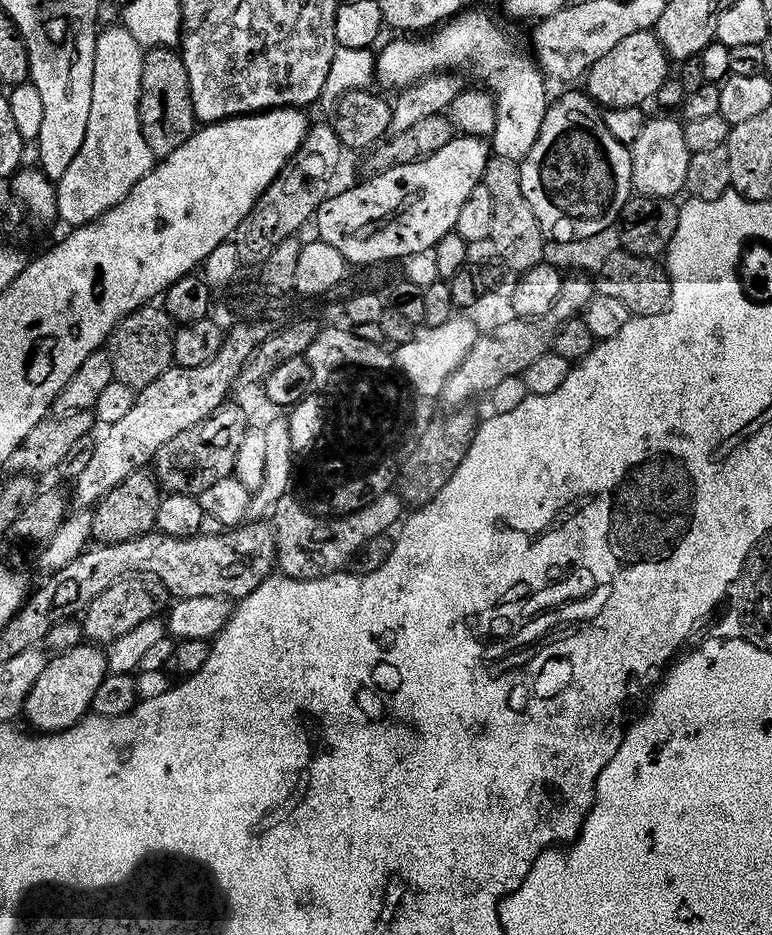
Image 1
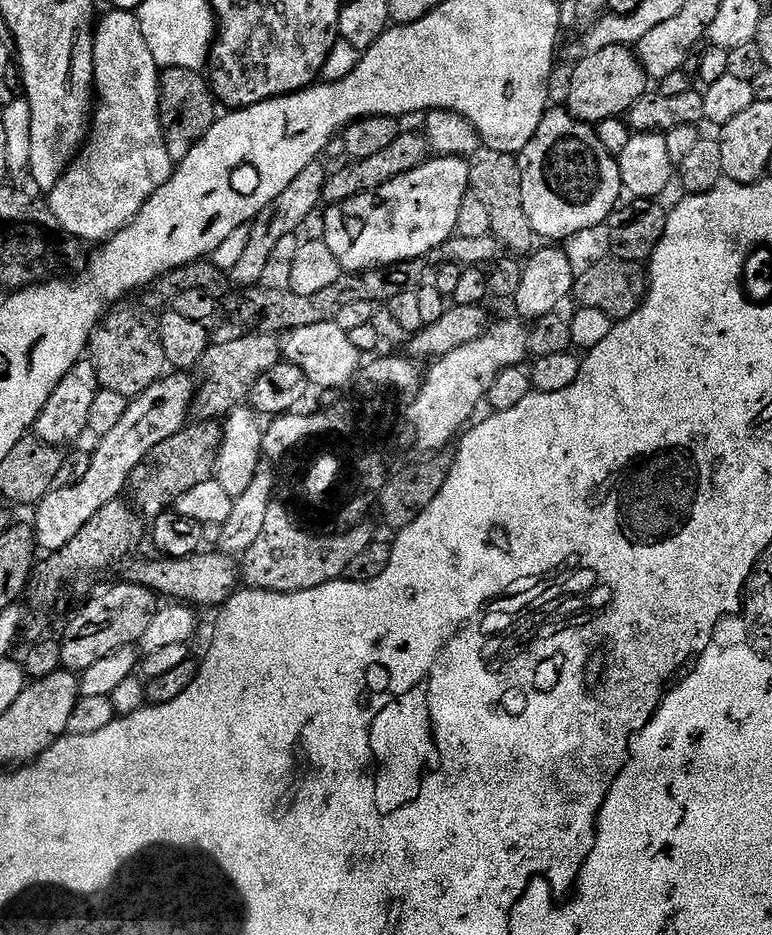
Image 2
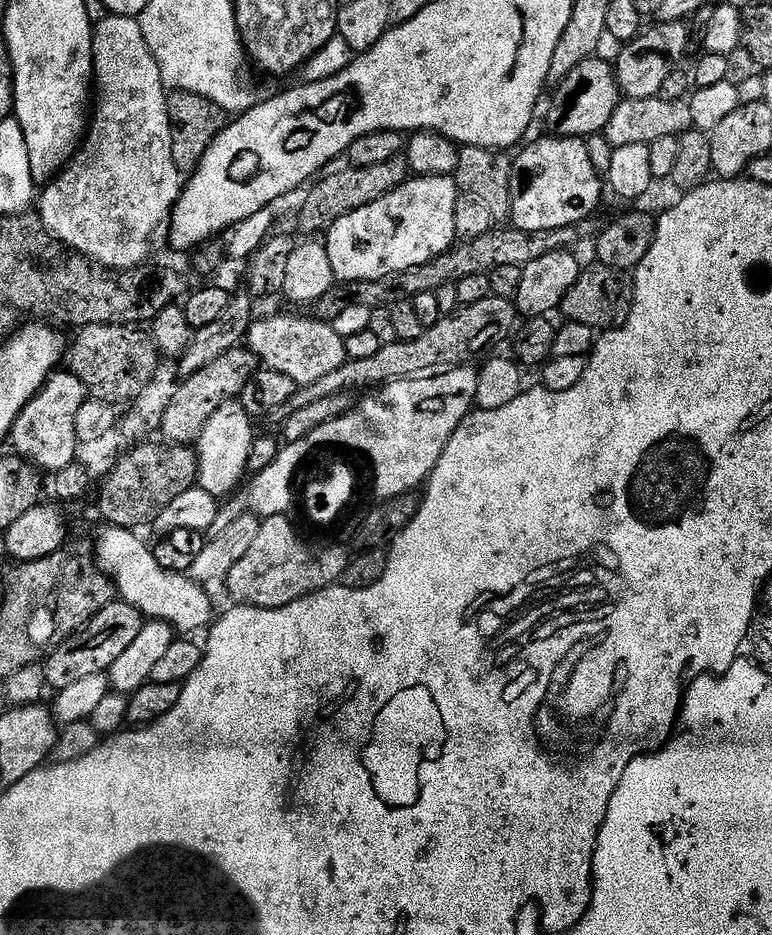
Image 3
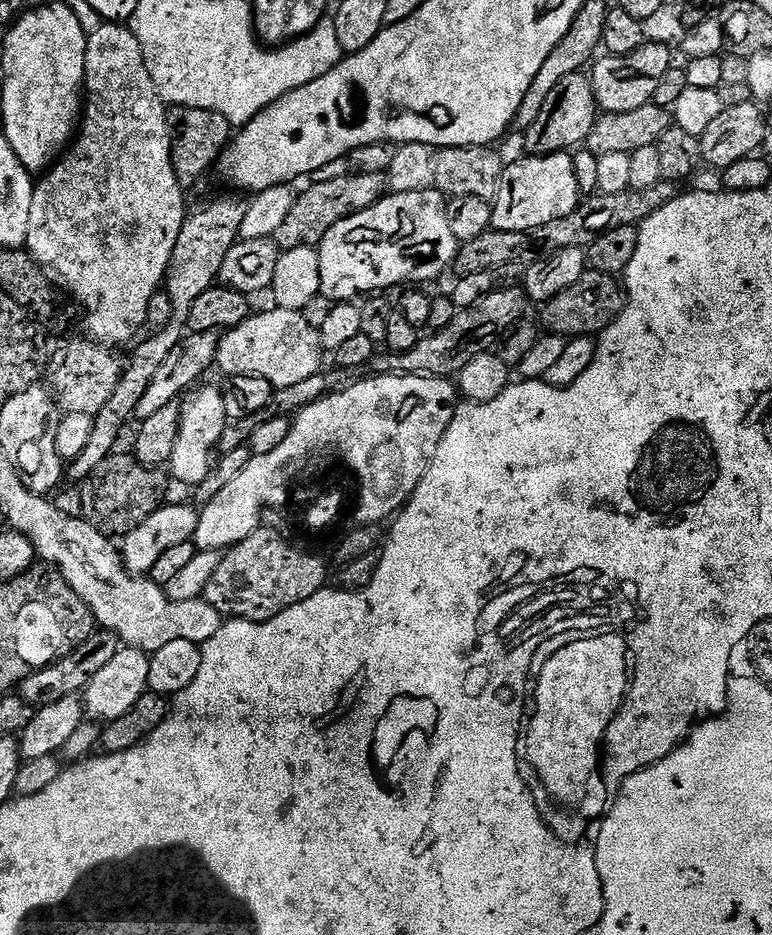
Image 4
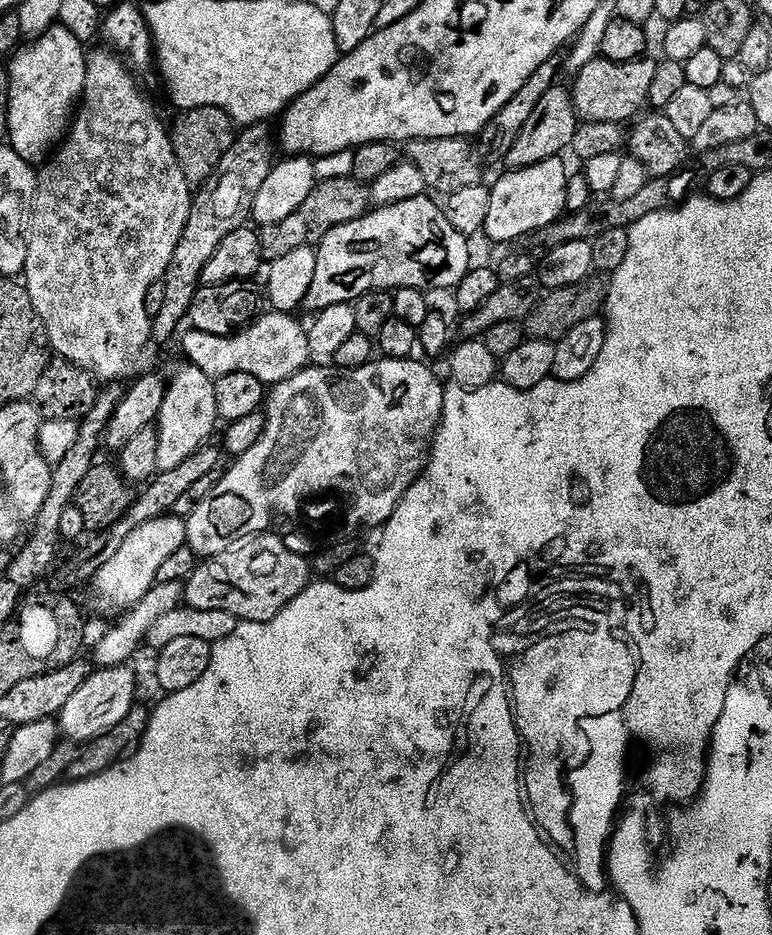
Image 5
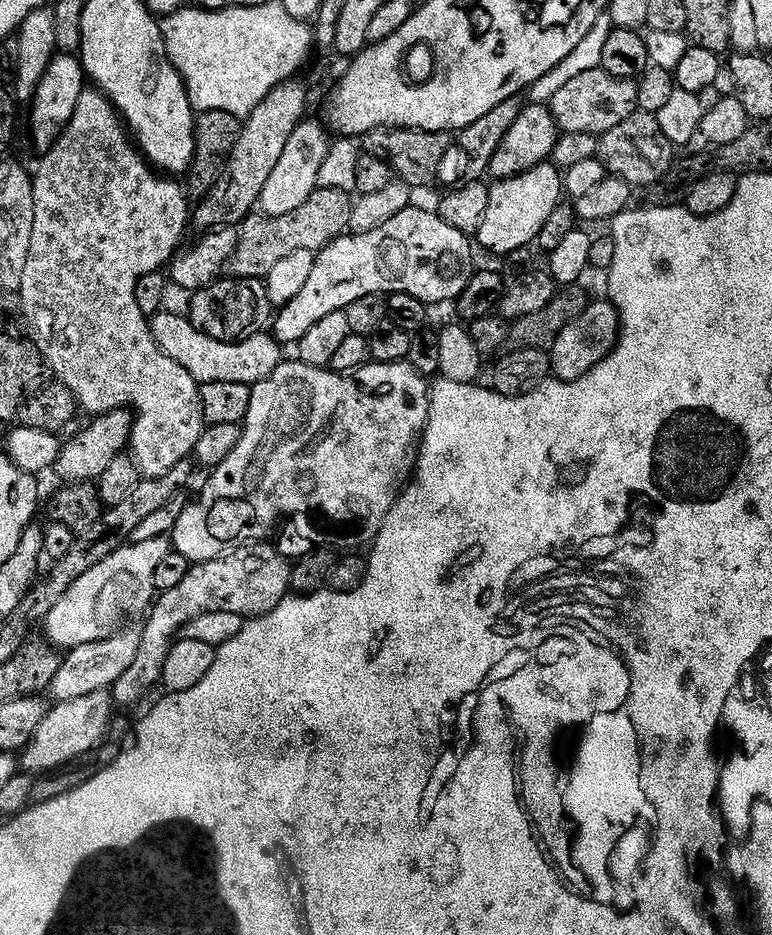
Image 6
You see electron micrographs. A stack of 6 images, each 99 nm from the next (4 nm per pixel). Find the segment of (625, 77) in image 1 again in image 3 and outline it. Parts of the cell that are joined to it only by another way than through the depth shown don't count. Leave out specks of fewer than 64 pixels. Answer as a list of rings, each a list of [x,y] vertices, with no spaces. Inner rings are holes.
[[[601,58],[588,59],[582,66],[574,66],[561,84],[555,85],[552,96],[552,109],[548,112],[548,124],[558,136],[578,136],[587,138],[603,133],[610,114],[619,106],[622,93],[616,70],[611,63]]]

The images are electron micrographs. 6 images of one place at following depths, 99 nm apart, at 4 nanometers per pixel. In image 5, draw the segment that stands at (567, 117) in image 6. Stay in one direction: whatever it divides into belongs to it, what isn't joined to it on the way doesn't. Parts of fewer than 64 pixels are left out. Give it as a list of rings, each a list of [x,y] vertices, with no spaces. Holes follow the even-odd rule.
[[[597,58],[586,62],[580,72],[575,73],[573,84],[570,84],[572,101],[576,103],[576,115],[584,122],[614,122],[624,124],[637,119],[645,111],[650,94],[650,85],[654,82],[654,70],[657,66],[655,59],[639,58],[632,61],[610,61],[605,58]]]

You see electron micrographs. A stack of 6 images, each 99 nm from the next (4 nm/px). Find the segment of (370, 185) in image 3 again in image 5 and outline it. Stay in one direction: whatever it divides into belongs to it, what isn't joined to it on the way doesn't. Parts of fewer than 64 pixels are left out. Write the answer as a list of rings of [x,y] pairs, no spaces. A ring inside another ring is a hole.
[[[351,175],[336,176],[333,180],[321,179],[310,198],[306,198],[306,202],[302,202],[302,206],[294,210],[290,218],[277,224],[263,225],[259,229],[264,259],[271,262],[282,258],[282,254],[290,254],[290,250],[319,245],[320,240],[326,238],[326,234],[330,234],[330,230],[362,218],[372,207],[371,187],[353,180]]]

